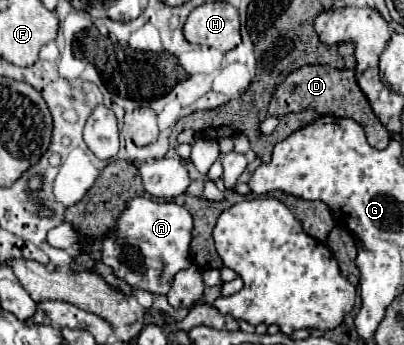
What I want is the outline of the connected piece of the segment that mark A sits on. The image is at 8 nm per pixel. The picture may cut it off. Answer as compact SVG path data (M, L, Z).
M135 196L123 208L123 214L117 220L117 228L109 230L103 238L101 260L119 280L127 282L131 288L149 290L151 294L167 294L173 276L179 270L191 266L191 230L193 218L187 208L169 200Z

